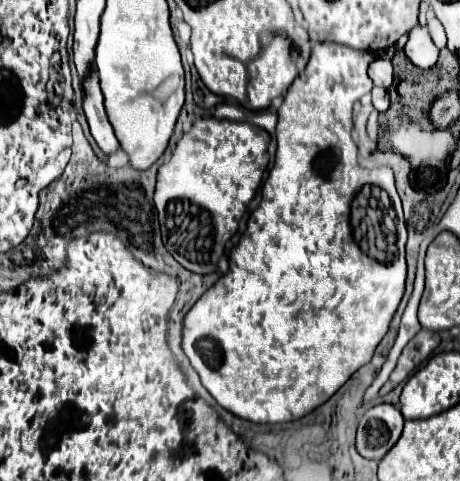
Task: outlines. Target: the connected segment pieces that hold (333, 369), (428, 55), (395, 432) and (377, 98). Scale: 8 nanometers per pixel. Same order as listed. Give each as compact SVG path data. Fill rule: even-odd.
M329 41L313 43L307 67L291 83L291 87L289 87L289 91L287 91L287 95L283 99L283 105L279 107L275 165L269 171L269 177L267 177L267 181L263 185L263 199L261 199L259 207L251 213L251 217L247 221L247 229L245 229L245 233L239 239L239 245L231 251L229 271L207 293L203 293L203 297L185 315L185 323L183 323L183 351L187 353L191 365L199 373L201 383L211 393L211 397L225 411L229 411L229 413L233 413L233 415L237 415L241 419L247 419L247 421L253 421L253 423L285 423L285 421L301 419L303 415L311 413L313 409L323 405L359 367L363 367L363 365L367 365L371 361L377 345L381 343L381 339L389 331L391 319L393 319L393 315L395 315L395 311L397 311L397 307L401 303L401 297L405 293L405 279L407 279L405 249L399 247L399 253L395 255L393 263L383 265L383 263L375 261L373 257L367 257L367 253L363 253L359 249L359 245L353 241L353 233L351 233L351 225L349 225L351 201L353 201L355 193L363 185L371 185L371 183L375 185L375 181L377 181L381 189L389 191L389 187L385 187L385 173L387 171L379 173L379 171L361 169L361 165L357 161L357 145L351 139L353 105L355 105L357 99L361 99L373 87L373 81L367 75L367 67L369 67L369 63L373 59L375 59L375 55L371 51L359 51L359 49L351 49L347 45L329 43Z
M417 25L409 31L409 41L405 45L405 55L421 69L431 69L439 59L439 49L431 41L427 27Z
M381 403L365 411L357 429L357 451L365 459L383 459L403 431L403 415L395 405Z
M373 87L373 107L377 109L377 111L387 111L387 107L389 107L389 95L387 95L387 91L385 89L381 89L381 87Z

